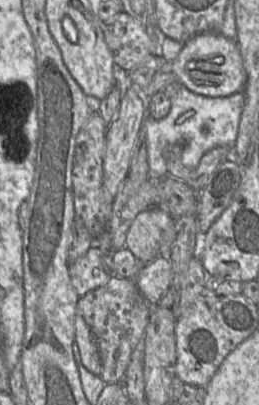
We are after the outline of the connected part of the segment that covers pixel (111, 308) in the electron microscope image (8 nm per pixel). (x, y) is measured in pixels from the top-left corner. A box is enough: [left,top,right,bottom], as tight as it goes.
[77,275,150,384]

